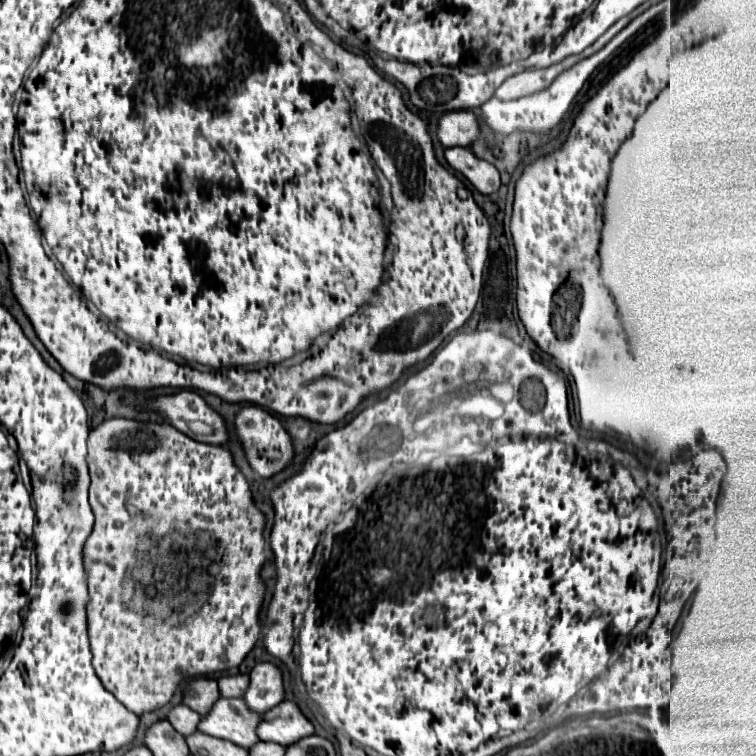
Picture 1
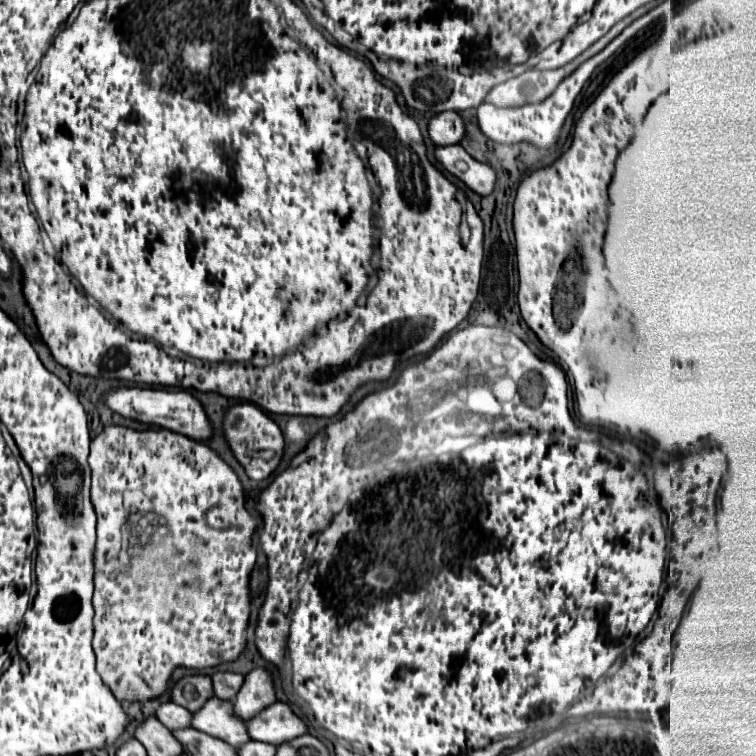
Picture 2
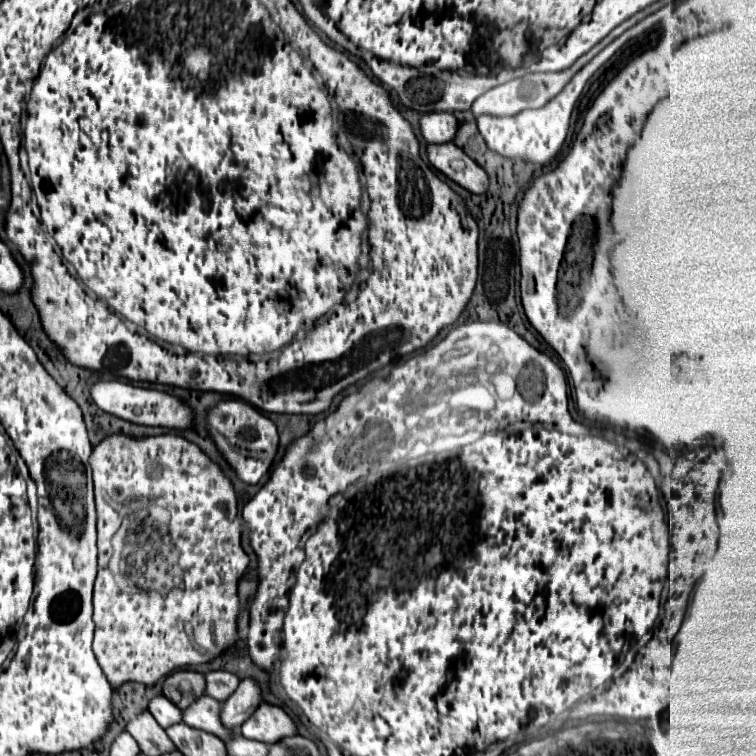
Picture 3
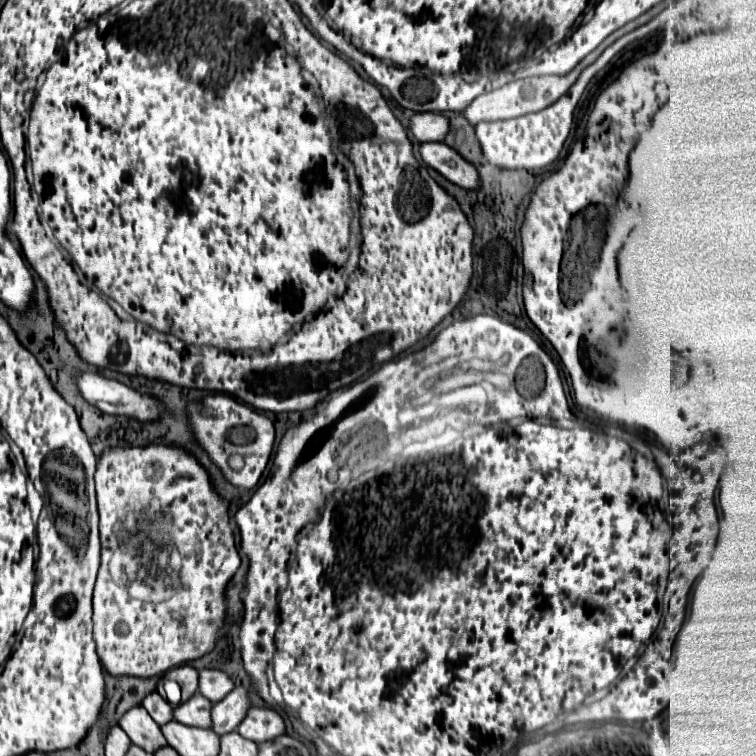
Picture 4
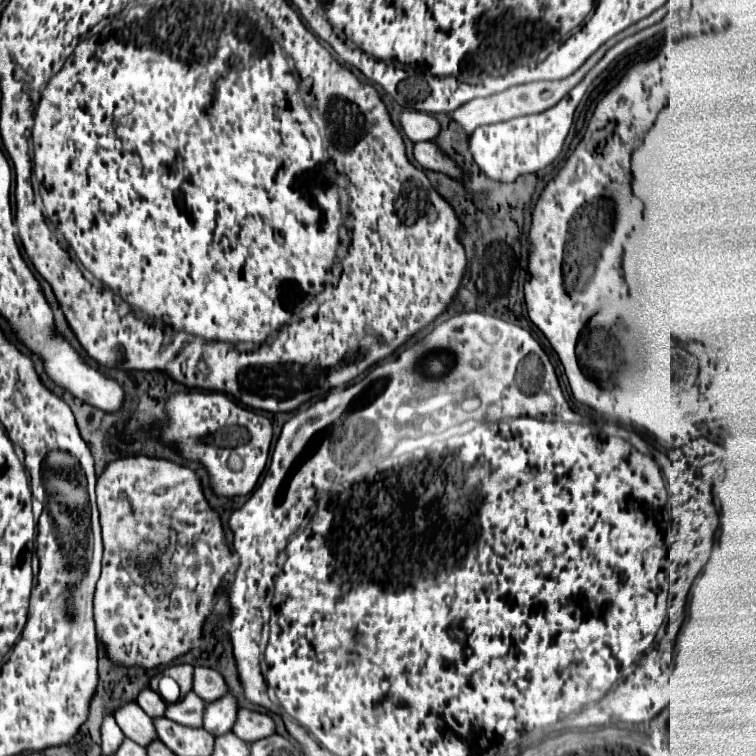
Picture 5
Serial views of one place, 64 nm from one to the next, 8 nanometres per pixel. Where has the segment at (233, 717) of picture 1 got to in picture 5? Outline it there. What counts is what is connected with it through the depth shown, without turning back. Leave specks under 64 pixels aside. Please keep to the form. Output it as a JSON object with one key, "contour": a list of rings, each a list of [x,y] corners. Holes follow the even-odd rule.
{"contour":[[[188,692],[182,700],[174,702],[174,704],[166,704],[164,716],[172,722],[178,722],[182,726],[192,726],[192,728],[200,728],[202,726],[202,710],[204,710],[206,702],[200,700],[194,692]]]}

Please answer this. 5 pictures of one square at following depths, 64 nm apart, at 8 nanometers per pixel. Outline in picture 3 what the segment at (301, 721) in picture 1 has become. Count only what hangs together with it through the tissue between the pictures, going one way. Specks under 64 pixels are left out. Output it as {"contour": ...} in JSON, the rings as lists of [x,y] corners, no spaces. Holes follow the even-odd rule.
{"contour":[[[260,704],[254,710],[254,714],[240,726],[240,732],[244,738],[258,740],[264,744],[274,744],[280,738],[294,736],[296,726],[282,708],[270,706],[270,704]]]}

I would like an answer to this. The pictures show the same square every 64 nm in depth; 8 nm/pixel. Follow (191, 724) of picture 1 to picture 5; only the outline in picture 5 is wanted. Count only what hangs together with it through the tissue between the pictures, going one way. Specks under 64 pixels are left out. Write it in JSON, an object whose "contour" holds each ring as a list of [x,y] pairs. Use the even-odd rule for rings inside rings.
{"contour":[[[150,688],[140,690],[140,696],[136,696],[136,704],[138,704],[150,718],[164,716],[166,702],[160,698],[160,694],[156,694],[156,692],[150,690]]]}

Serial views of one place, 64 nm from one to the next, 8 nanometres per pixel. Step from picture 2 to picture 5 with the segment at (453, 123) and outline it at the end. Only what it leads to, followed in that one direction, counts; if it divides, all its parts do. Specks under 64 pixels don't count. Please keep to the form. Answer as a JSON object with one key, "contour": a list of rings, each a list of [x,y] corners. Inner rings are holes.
{"contour":[[[404,110],[400,114],[400,128],[412,142],[432,140],[440,132],[438,122],[432,116],[418,110]]]}

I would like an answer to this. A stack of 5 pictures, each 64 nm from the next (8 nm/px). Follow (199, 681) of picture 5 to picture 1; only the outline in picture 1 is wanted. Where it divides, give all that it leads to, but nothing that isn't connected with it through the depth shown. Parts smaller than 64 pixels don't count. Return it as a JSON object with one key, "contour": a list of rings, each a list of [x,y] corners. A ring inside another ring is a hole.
{"contour":[[[234,674],[234,676],[220,676],[218,678],[218,690],[220,690],[222,698],[240,698],[246,688],[248,688],[248,676],[246,674]]]}

